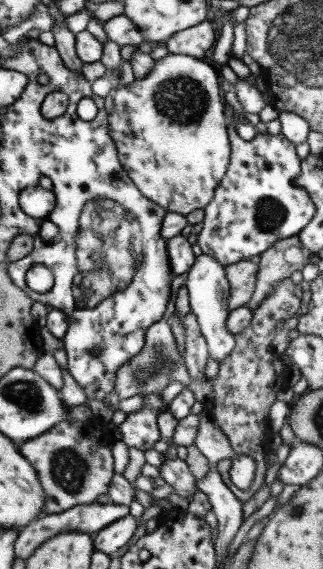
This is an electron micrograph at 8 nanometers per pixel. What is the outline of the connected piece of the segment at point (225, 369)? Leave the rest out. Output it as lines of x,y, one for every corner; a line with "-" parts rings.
290,278
275,284
273,291
254,311
252,324
244,332
235,335
236,348
229,358
226,357
223,363
219,363
219,371
212,380
213,392
205,403
209,416
228,436
236,455
251,456
256,462
255,479
248,490
238,488
230,478
232,460
218,463
215,467
242,503
250,500
266,482
269,446
274,434
268,428
268,416
272,404
278,400
278,394
290,386
290,366
284,363
281,355
274,352
272,342
276,338
276,326
280,322
299,316
302,292
298,283
294,284

